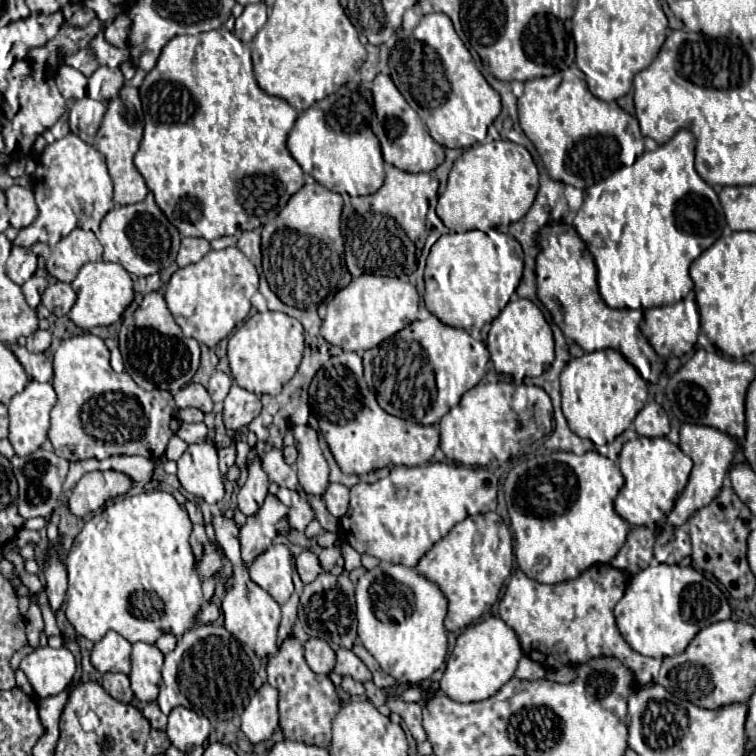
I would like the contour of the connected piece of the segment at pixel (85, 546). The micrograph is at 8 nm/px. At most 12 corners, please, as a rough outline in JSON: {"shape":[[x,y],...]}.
{"shape":[[168,492],[110,500],[66,556],[66,618],[98,642],[180,638],[202,606]]}

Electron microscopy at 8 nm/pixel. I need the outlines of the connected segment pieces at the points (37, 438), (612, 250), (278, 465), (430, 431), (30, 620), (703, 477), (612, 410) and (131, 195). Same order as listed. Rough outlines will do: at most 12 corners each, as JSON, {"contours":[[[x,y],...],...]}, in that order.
{"contours":[[[28,382],[8,404],[10,444],[36,452],[50,428],[56,392]],[[680,130],[584,190],[610,308],[680,302],[726,226]],[[282,448],[262,456],[264,472],[278,486],[296,490],[296,470],[284,462]],[[360,354],[330,358],[310,408],[344,474],[422,466],[437,425],[390,416]],[[30,594],[26,618],[28,644],[38,646],[44,628],[38,602]],[[684,424],[678,446],[694,468],[666,524],[684,524],[722,488],[738,444]],[[618,350],[560,374],[572,432],[602,446],[642,410],[648,382]],[[138,88],[108,100],[96,150],[116,204],[148,194],[132,162],[144,134]]]}

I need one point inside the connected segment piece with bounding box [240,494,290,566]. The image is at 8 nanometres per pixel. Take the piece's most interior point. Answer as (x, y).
(260, 528)

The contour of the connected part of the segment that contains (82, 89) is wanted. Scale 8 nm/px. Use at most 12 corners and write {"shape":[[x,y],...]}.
{"shape":[[60,66],[56,84],[68,102],[86,96],[86,76]]}

